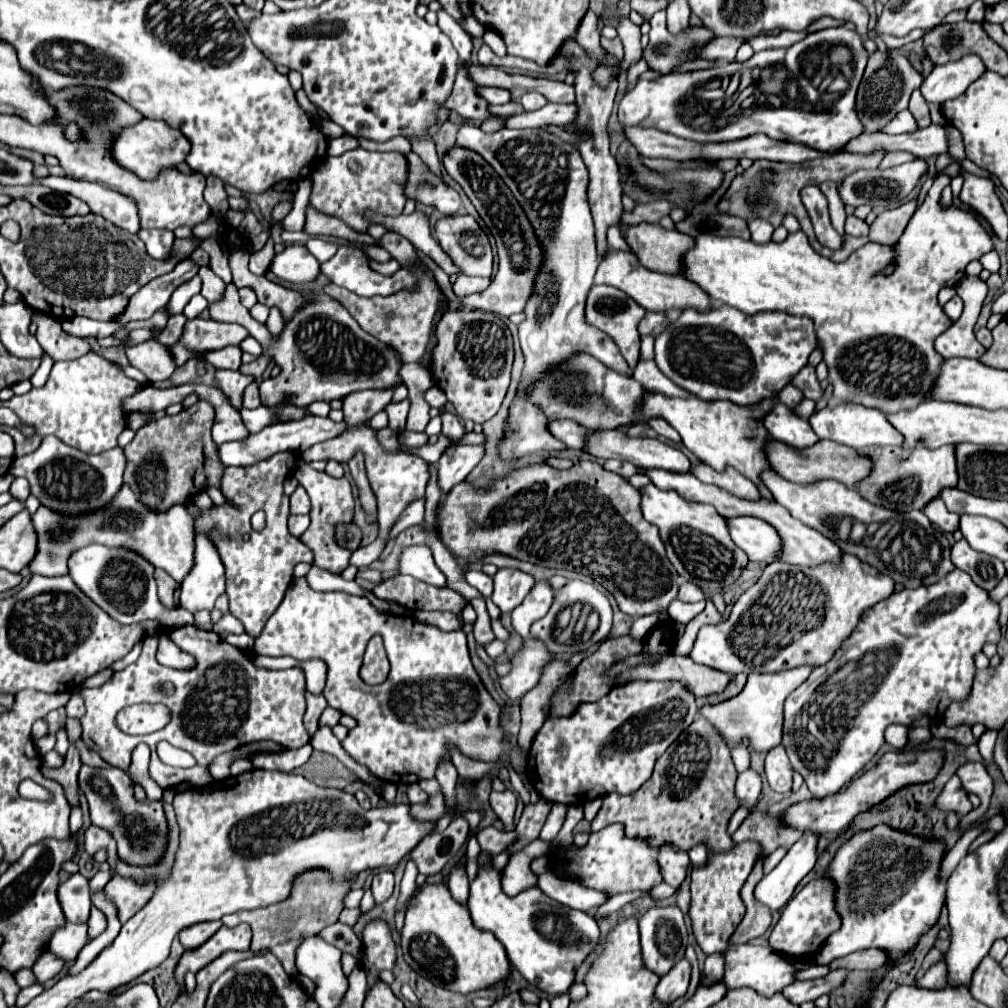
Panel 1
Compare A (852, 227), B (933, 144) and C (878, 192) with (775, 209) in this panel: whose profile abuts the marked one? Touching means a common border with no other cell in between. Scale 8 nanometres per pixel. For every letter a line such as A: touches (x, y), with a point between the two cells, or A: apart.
A: touches (856, 236)
B: touches (866, 152)
C: touches (856, 169)

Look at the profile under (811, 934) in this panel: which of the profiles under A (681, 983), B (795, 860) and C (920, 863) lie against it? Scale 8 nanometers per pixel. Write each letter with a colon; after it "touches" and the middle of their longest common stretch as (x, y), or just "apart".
A: apart
B: touches (786, 902)
C: touches (834, 911)

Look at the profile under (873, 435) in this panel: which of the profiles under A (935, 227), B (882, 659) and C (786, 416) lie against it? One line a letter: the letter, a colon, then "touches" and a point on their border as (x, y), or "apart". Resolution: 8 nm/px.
A: touches (862, 403)
B: apart
C: touches (812, 429)

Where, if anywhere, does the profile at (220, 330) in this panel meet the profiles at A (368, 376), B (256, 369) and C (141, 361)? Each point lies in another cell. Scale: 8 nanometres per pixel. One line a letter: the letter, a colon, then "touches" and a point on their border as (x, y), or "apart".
A: touches (231, 322)
B: apart
C: touches (171, 356)

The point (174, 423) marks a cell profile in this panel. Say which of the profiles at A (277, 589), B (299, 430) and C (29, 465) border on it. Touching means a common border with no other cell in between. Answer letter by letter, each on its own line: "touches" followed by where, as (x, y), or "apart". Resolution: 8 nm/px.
A: touches (220, 477)
B: touches (219, 457)
C: touches (125, 464)

